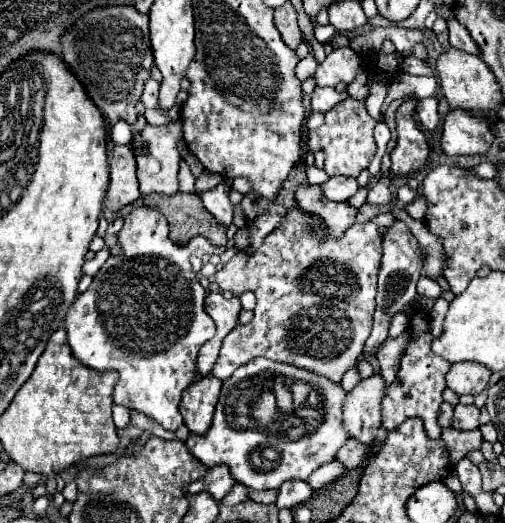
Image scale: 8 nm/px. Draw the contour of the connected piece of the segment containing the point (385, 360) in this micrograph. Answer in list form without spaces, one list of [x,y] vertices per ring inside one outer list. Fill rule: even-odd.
[[[406,330],[400,338],[387,338],[384,346],[378,350],[378,364],[380,364],[380,374],[388,382],[388,386],[394,382],[398,370],[400,370],[400,360],[404,356],[404,350],[410,342],[410,330]]]

